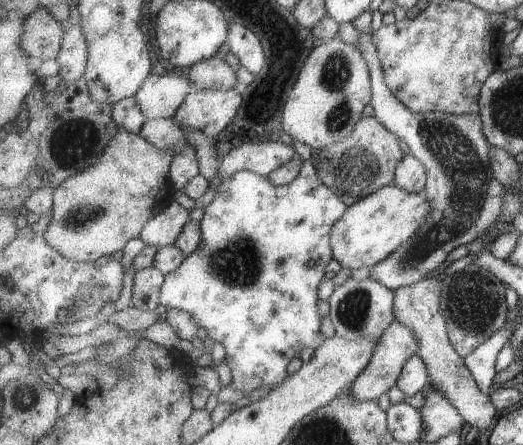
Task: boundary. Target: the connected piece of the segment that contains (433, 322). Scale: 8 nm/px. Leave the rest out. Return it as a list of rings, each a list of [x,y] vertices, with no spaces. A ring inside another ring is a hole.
[[[438,275],[423,279],[416,285],[406,285],[400,289],[394,289],[394,315],[396,322],[408,326],[420,342],[420,357],[425,360],[431,377],[430,388],[438,388],[443,391],[447,398],[452,401],[460,415],[465,419],[468,426],[478,429],[492,427],[498,408],[494,405],[491,396],[485,394],[465,364],[465,359],[456,351],[451,342],[447,319],[442,313],[441,295],[444,289],[445,279]]]

